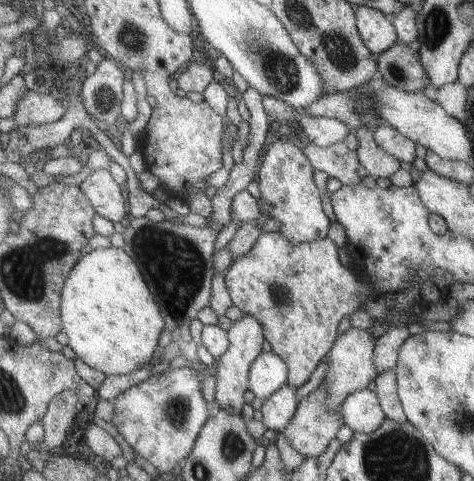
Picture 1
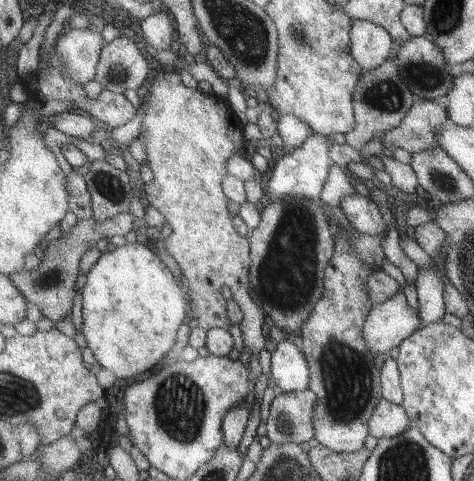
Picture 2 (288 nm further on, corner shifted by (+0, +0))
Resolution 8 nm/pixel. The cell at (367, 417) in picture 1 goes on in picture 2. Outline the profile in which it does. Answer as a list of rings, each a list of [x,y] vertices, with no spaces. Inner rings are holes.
[[[383,398],[379,408],[375,410],[375,416],[371,418],[371,436],[375,436],[377,440],[391,440],[403,436],[411,426],[413,422],[407,414],[407,408]]]

